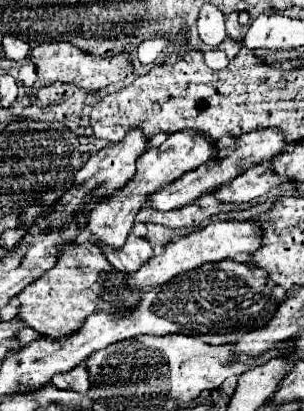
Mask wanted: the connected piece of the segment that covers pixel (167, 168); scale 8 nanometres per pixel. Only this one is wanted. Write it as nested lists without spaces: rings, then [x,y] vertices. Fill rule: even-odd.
[[[191,130],[171,134],[161,148],[149,148],[139,156],[137,174],[133,176],[133,180],[125,188],[121,188],[117,194],[113,194],[111,198],[99,202],[97,208],[89,212],[87,228],[103,244],[107,244],[111,248],[121,248],[123,242],[127,240],[127,234],[133,228],[137,212],[145,206],[145,200],[151,194],[159,192],[163,186],[167,186],[169,182],[175,182],[175,178],[179,178],[181,174],[195,170],[209,158],[215,158],[215,154],[217,154],[217,150],[213,148],[213,142],[207,142],[207,138],[203,138],[201,134],[191,134]]]

